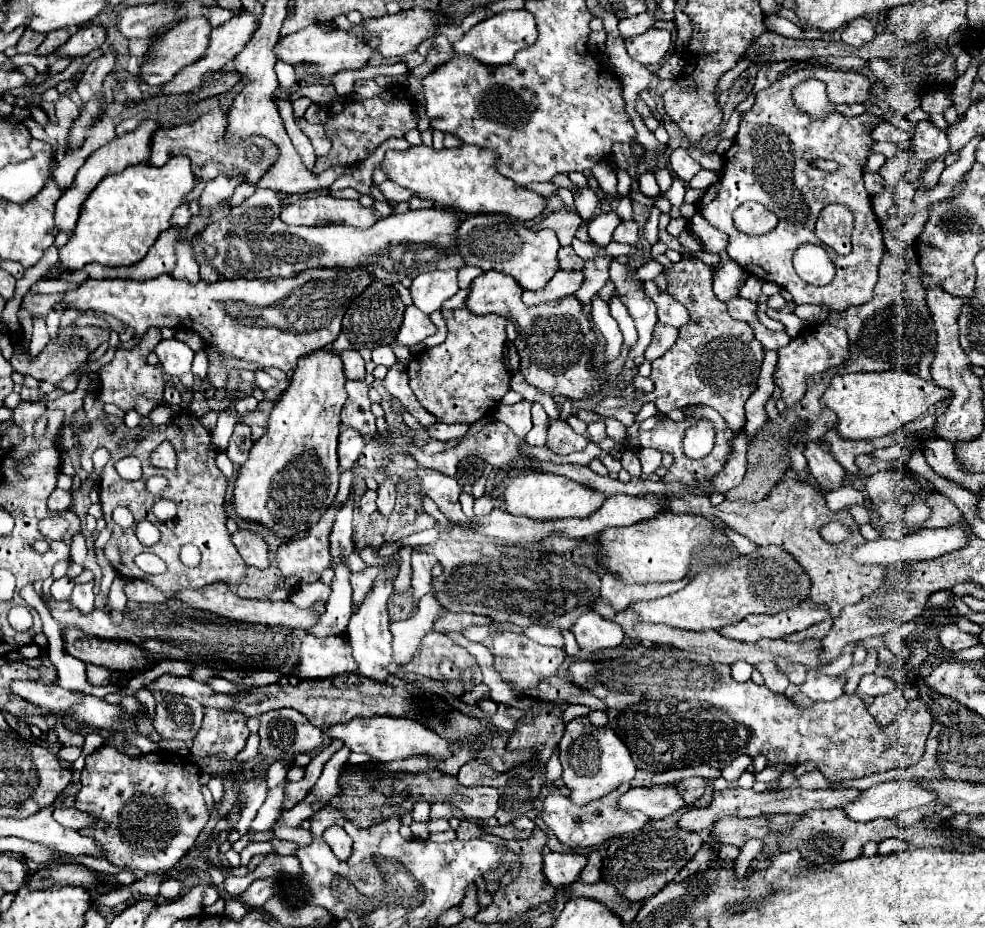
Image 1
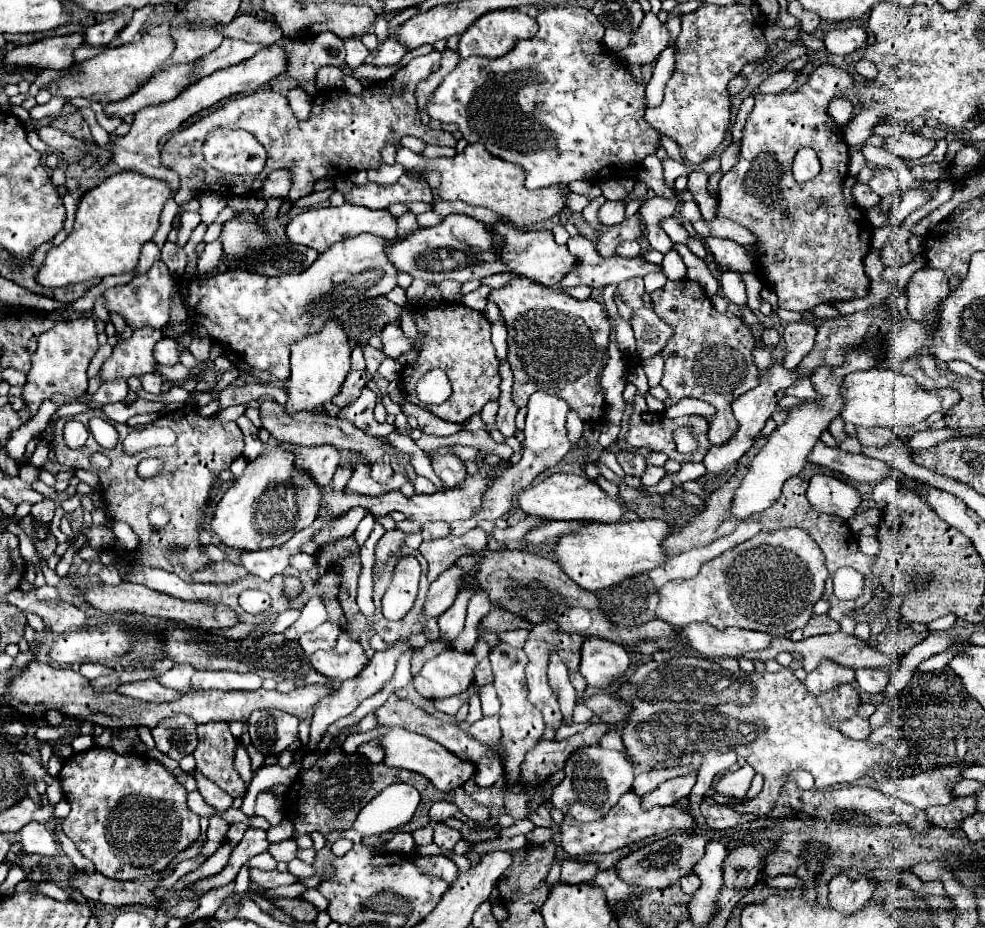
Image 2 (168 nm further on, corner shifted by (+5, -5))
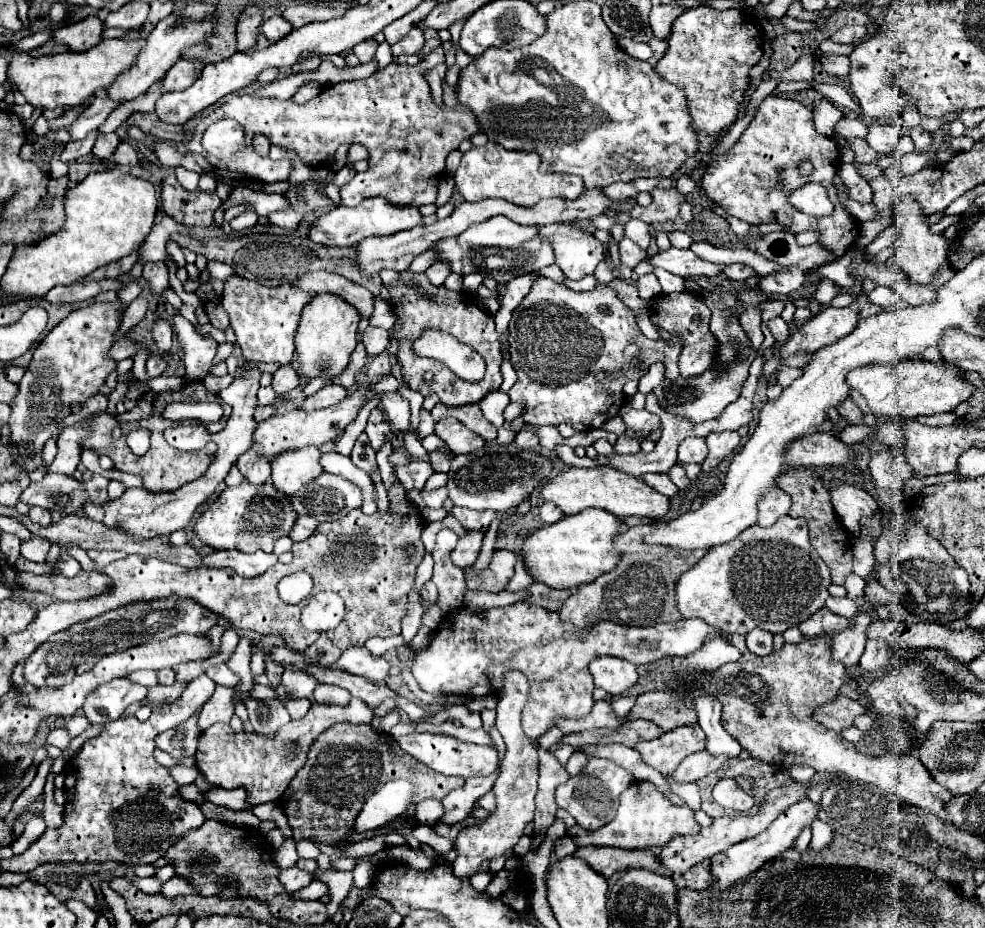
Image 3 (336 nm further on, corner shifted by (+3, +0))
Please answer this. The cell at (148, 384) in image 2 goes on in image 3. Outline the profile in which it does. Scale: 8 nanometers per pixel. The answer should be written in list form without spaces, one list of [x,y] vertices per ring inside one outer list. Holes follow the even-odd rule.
[[[150,356],[148,362],[146,362],[146,374],[148,374],[150,378],[160,376],[166,368],[168,368],[168,362],[166,362],[162,356]]]

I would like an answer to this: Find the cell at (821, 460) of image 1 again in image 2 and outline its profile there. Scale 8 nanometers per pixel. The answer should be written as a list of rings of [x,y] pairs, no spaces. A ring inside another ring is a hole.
[[[822,473],[810,479],[806,497],[816,511],[838,515],[845,521],[854,516],[860,505],[860,493],[852,485]]]

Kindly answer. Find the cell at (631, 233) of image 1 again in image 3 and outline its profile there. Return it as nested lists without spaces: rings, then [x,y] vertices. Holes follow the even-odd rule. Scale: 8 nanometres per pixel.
[[[622,238],[622,242],[620,242],[620,260],[622,260],[624,266],[634,268],[634,266],[638,266],[642,260],[646,260],[646,256],[648,256],[646,250],[642,250],[640,246],[636,246],[632,240]]]

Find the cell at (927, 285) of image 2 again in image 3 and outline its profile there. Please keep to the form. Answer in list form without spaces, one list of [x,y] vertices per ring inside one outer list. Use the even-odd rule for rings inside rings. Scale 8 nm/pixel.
[[[910,198],[910,200],[898,200],[892,206],[893,214],[896,217],[894,224],[900,228],[898,238],[893,244],[895,261],[908,272],[910,280],[920,282],[920,284],[930,284],[938,266],[946,262],[946,254],[950,248],[950,240],[944,236],[934,236],[928,226],[928,218],[922,214],[920,204]]]

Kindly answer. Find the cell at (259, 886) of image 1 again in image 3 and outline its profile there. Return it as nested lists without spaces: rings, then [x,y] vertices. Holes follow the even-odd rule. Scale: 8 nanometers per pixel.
[[[286,868],[286,870],[280,872],[278,880],[280,880],[280,884],[284,886],[284,890],[286,890],[288,894],[294,894],[294,892],[306,888],[306,886],[314,880],[314,874],[304,872],[304,870],[300,870],[300,868]]]

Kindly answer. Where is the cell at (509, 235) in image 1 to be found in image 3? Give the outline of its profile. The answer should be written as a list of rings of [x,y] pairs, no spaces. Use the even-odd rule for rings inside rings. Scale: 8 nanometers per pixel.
[[[556,222],[538,226],[538,232],[540,238],[552,242],[556,264],[572,280],[580,280],[582,276],[592,274],[596,264],[604,258],[604,246],[600,250],[600,240],[574,224]]]

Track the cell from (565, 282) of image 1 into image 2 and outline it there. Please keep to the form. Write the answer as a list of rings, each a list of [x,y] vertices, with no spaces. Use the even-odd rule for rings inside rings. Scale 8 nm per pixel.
[[[582,233],[570,237],[566,245],[568,245],[568,251],[576,257],[576,265],[574,265],[574,271],[570,271],[568,275],[564,275],[562,281],[560,281],[556,287],[552,287],[552,289],[558,289],[558,291],[566,291],[566,289],[578,287],[578,285],[586,285],[586,287],[590,287],[590,289],[602,289],[602,287],[606,287],[606,285],[616,285],[616,283],[626,281],[626,279],[630,279],[630,277],[638,277],[638,275],[644,277],[644,275],[648,275],[648,273],[652,273],[652,271],[660,271],[658,265],[652,265],[652,263],[644,261],[642,257],[632,257],[632,259],[628,259],[628,257],[623,258],[616,254],[610,258],[600,257],[600,255],[596,253],[592,241],[590,241],[586,235],[582,235]]]

